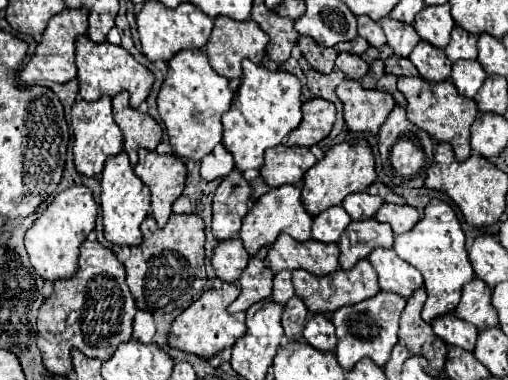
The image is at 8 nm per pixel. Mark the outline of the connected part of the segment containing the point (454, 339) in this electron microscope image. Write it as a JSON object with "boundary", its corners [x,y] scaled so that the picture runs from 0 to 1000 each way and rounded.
{"boundary":[[[880,826],[880,837],[864,837],[864,847],[852,853],[852,874],[876,905],[904,911],[904,916],[923,921],[923,926],[935,921],[935,895],[943,879],[943,868],[935,868],[935,858],[896,837],[896,826]]]}

